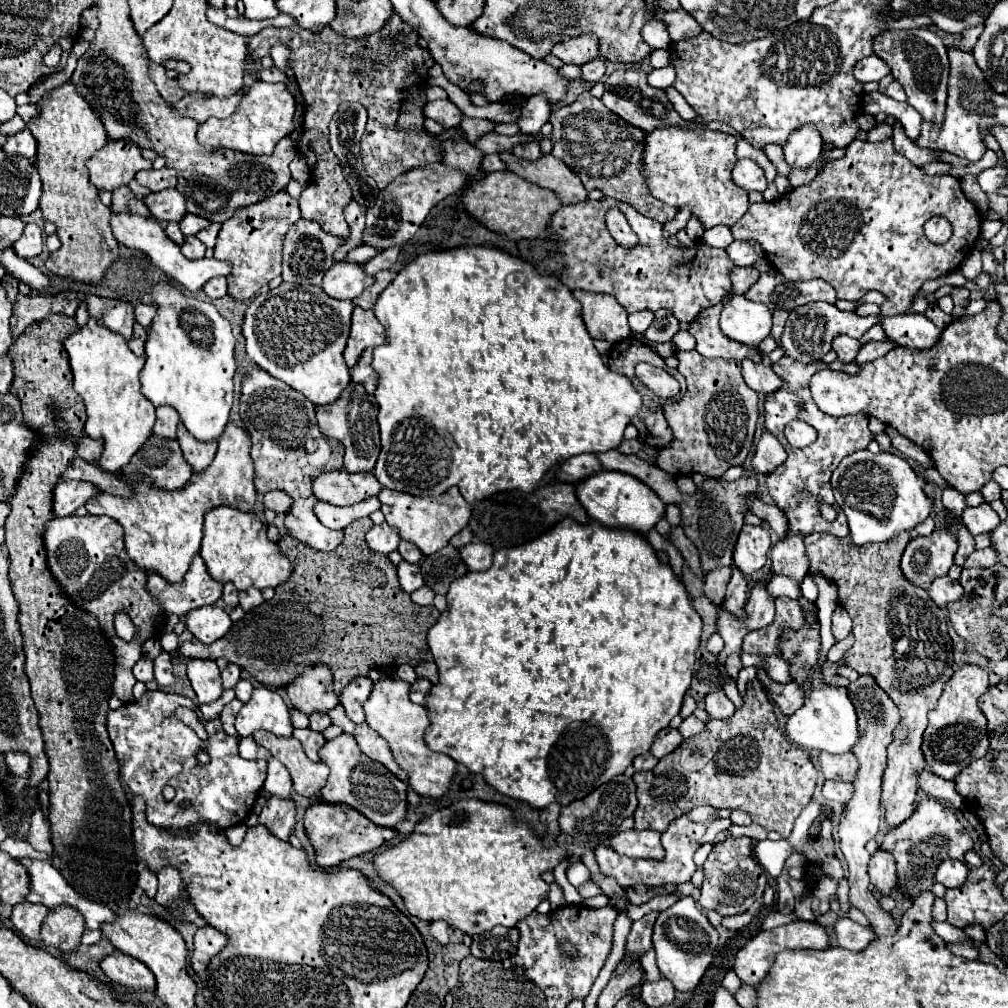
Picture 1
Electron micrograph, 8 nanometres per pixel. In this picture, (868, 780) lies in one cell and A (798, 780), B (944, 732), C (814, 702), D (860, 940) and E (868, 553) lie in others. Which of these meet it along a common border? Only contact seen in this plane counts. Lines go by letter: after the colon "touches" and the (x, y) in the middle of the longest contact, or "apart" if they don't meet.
A: apart
B: apart
C: touches (857, 718)
D: touches (873, 931)
E: touches (891, 731)

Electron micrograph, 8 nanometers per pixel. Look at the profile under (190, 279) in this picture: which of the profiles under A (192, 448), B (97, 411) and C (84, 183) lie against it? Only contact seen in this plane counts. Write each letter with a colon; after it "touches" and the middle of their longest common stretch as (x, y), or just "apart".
A: apart
B: apart
C: touches (108, 226)

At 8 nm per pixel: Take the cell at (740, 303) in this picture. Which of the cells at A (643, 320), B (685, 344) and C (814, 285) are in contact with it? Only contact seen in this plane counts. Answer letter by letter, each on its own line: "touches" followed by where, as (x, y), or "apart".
A: apart
B: apart
C: touches (758, 301)

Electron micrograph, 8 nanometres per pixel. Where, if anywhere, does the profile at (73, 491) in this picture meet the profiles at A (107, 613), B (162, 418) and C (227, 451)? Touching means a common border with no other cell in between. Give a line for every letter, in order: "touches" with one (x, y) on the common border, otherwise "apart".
A: touches (63, 516)
B: apart
C: touches (91, 496)

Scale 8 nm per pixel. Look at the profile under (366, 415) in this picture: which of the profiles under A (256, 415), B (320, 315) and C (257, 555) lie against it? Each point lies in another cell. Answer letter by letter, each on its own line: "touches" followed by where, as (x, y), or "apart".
A: touches (328, 436)
B: touches (334, 400)
C: apart

